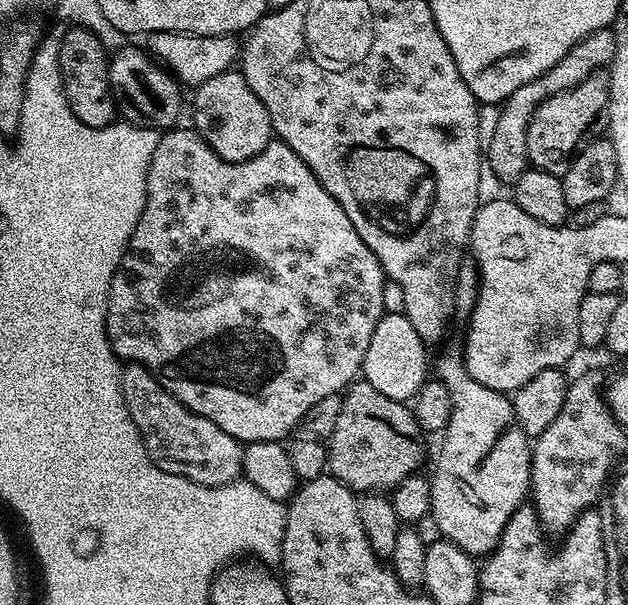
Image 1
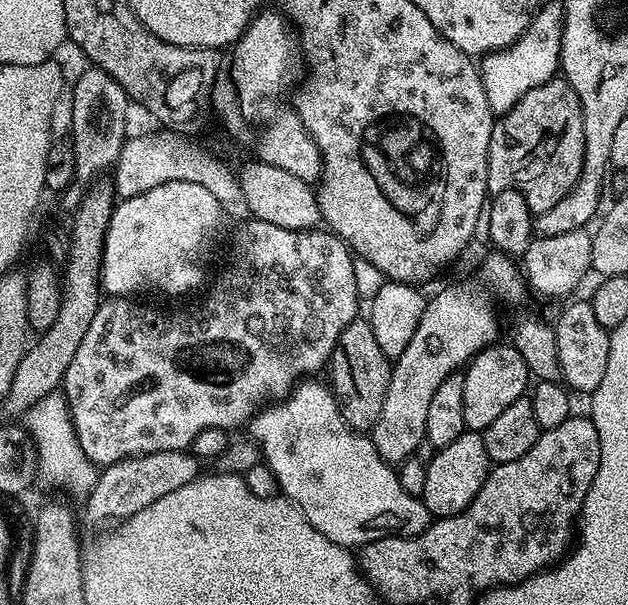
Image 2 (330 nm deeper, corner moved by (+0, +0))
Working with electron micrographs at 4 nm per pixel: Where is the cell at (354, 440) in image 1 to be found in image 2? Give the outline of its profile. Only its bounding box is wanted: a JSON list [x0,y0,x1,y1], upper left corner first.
[330,318,393,433]

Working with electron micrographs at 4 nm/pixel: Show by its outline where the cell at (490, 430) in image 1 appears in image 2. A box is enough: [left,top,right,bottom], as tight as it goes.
[422,430,490,517]

